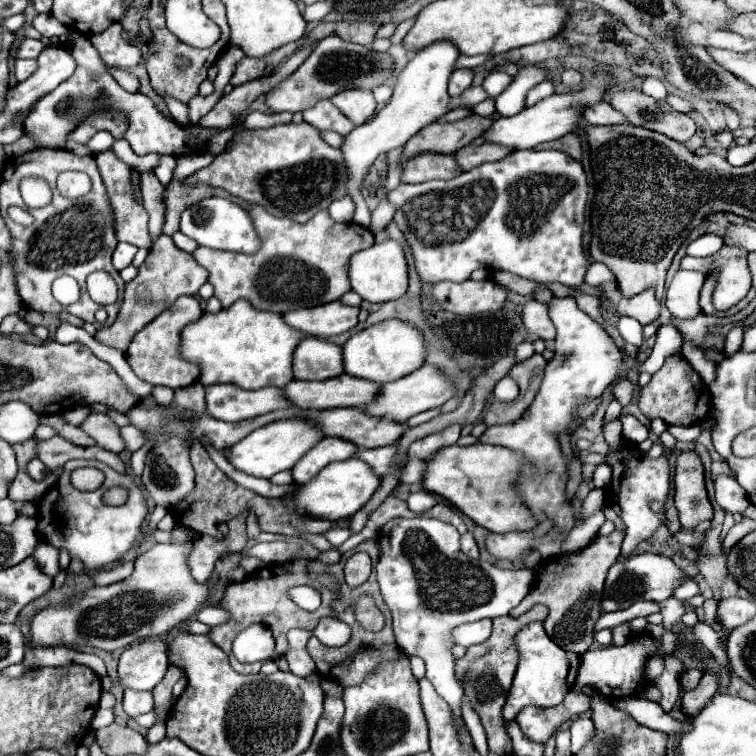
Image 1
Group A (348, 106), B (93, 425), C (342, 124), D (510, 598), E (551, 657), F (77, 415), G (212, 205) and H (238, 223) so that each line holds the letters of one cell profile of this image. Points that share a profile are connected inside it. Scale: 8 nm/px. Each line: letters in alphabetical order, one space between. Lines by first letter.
A
B
C
D
E
F
G H

